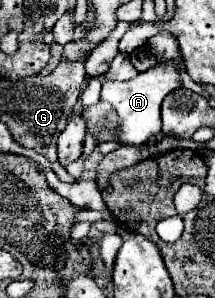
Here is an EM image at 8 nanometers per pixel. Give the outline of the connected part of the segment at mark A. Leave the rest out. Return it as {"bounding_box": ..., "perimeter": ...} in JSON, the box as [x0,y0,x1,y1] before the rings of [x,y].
{"bounding_box":[102,61,182,145],"perimeter":[[[176,61],[158,63],[156,67],[138,73],[130,81],[104,81],[102,99],[112,103],[114,111],[122,119],[122,127],[116,141],[124,141],[128,145],[142,145],[146,143],[148,137],[160,133],[160,105],[164,97],[178,87],[182,87],[182,79],[180,79],[180,65]]]}

